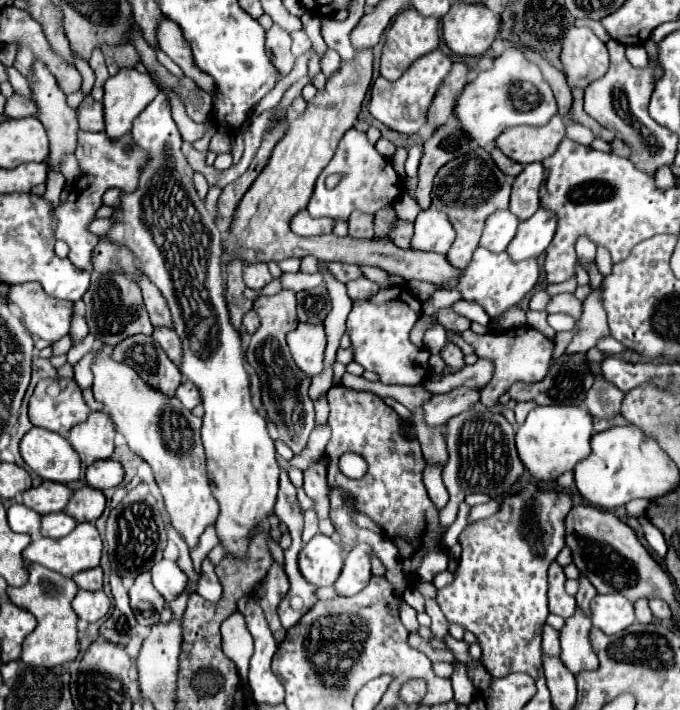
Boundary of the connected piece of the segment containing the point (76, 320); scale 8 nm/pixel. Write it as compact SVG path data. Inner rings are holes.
M76 312L74 318L72 318L70 336L72 336L72 344L78 344L78 342L84 340L84 336L88 336L88 324L86 324L86 320L80 312Z

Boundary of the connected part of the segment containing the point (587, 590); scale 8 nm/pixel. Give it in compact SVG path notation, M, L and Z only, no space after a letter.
M580 574L580 590L578 590L578 594L576 594L576 604L578 604L578 608L584 610L588 616L590 616L590 602L594 600L596 594L598 594L596 588L588 582L588 578L584 578L584 576Z

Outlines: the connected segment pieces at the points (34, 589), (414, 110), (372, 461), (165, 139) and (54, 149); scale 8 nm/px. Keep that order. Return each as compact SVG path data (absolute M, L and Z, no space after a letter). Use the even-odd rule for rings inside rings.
M28 564L26 568L28 568L28 582L20 588L8 588L8 598L16 606L32 612L38 620L38 626L22 644L22 662L44 668L54 668L72 662L78 656L78 638L76 638L78 616L74 614L70 604L78 592L78 586L70 578L64 578L62 574L56 574L48 568L36 564Z
M434 50L434 52L418 58L396 82L390 82L380 76L372 84L372 100L368 106L370 114L376 120L380 120L384 126L388 126L390 130L396 130L400 134L416 134L426 124L428 106L432 104L432 98L434 98L440 82L444 82L444 78L450 74L450 70L452 70L450 56L446 56L442 50Z
M332 386L328 390L328 404L330 404L328 426L332 428L332 438L326 446L326 456L330 460L330 464L328 464L328 484L330 486L342 486L342 488L350 490L356 498L358 510L368 514L378 526L382 526L384 534L398 546L398 550L402 554L404 574L412 582L416 578L416 568L418 568L422 556L428 550L438 550L440 548L440 540L436 538L436 534L438 534L438 510L430 502L430 498L426 494L426 486L422 482L426 462L422 458L420 444L402 434L402 426L400 426L402 420L398 418L398 414L390 406L386 406L380 396L376 396L372 392L360 392L360 390L352 390L352 388L346 388L346 386ZM346 450L358 452L366 458L368 472L366 472L364 478L350 480L340 472L338 458Z
M158 94L148 106L146 110L134 120L134 126L132 126L132 138L134 138L134 144L140 146L146 154L148 154L148 160L146 164L140 168L140 180L138 180L138 188L134 192L122 192L120 196L120 204L114 206L114 226L106 232L106 238L118 246L124 246L128 248L138 266L142 268L142 272L150 278L152 284L156 284L156 288L162 292L162 296L166 298L168 306L170 306L170 312L172 312L172 324L174 324L174 330L176 334L180 336L182 340L182 364L180 364L180 370L182 374L194 382L194 386L200 390L200 396L202 396L202 406L204 406L204 424L202 424L202 444L204 444L204 450L206 450L206 458L208 458L208 478L212 482L212 494L214 498L218 500L220 504L220 516L216 520L216 532L220 536L220 542L224 544L224 548L228 550L228 554L236 556L236 558L244 558L246 550L248 550L248 532L258 526L266 516L268 512L274 508L274 502L276 502L276 492L278 492L278 476L280 476L280 468L278 468L278 462L276 462L276 446L274 446L274 440L270 438L268 434L268 428L266 428L266 422L264 418L258 414L258 410L254 408L252 404L252 398L250 398L250 374L246 370L246 356L244 356L244 348L242 348L242 340L240 340L240 332L234 328L232 320L230 320L230 312L228 312L228 304L226 304L226 286L224 286L224 270L222 270L222 234L214 222L214 218L208 214L206 206L204 206L204 200L200 200L196 188L194 188L194 182L192 178L188 176L186 168L188 168L188 162L186 162L186 156L182 154L180 146L182 146L182 138L180 138L180 132L170 116L170 104L168 104L168 98L166 94Z
M36 60L32 66L30 76L26 78L30 84L30 92L32 92L32 100L38 108L38 120L44 124L44 128L48 130L50 136L50 168L60 172L60 162L66 154L72 154L76 150L76 130L78 130L78 122L76 122L76 110L72 110L66 102L66 94L60 90L56 78L50 74L50 70Z

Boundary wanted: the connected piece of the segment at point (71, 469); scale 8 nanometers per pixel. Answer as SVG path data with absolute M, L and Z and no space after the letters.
M34 426L22 438L20 454L42 480L66 484L80 478L80 458L76 450L56 432Z

